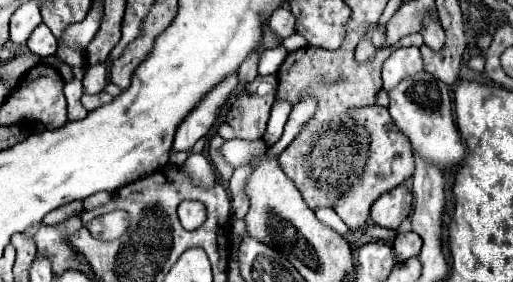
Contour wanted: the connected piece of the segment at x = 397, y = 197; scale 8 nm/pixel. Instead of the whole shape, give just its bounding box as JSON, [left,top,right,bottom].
[371,184,413,230]

